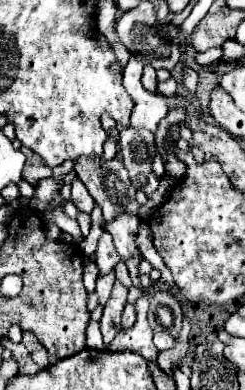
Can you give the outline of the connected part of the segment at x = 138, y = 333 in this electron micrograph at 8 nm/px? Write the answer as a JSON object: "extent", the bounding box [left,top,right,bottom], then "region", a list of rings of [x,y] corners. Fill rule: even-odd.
{"extent":[110,293,158,363],"region":[[[142,293],[140,295],[140,299],[134,305],[136,307],[136,313],[138,313],[138,319],[136,319],[134,327],[132,329],[118,331],[118,335],[110,343],[110,351],[130,349],[130,351],[140,353],[146,361],[156,363],[158,349],[152,343],[152,327],[148,325],[148,319],[146,319],[146,315],[148,315],[148,299],[150,299],[148,293]]]}

